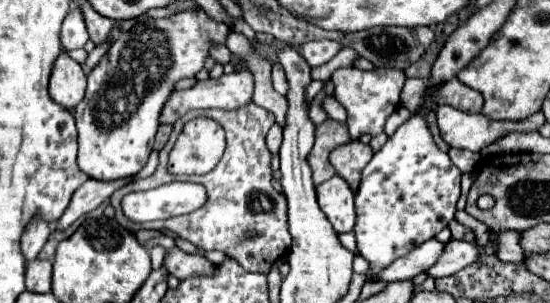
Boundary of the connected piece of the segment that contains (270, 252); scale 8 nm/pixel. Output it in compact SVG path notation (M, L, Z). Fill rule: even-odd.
M249 103L241 107L239 111L219 111L219 109L205 109L205 111L189 111L183 119L175 123L175 129L171 133L171 139L167 145L159 151L159 167L157 171L143 179L135 181L111 195L111 205L115 207L115 219L131 233L139 229L169 229L171 233L179 235L181 239L191 241L195 247L201 247L205 251L223 251L225 255L231 255L235 261L239 261L247 271L255 273L267 273L269 267L283 257L283 251L287 253L291 249L291 235L287 225L287 199L283 193L275 191L271 185L271 153L265 145L265 135L269 127L275 123L273 113L257 107L255 103ZM195 117L209 117L217 121L225 133L227 133L227 153L223 153L219 165L205 173L205 175L171 175L167 171L167 157L173 149L173 143L179 137L179 131L183 125ZM169 181L195 181L207 187L207 203L181 217L169 219L169 225L135 225L131 223L123 211L121 211L121 199L131 191L145 191L159 187Z

